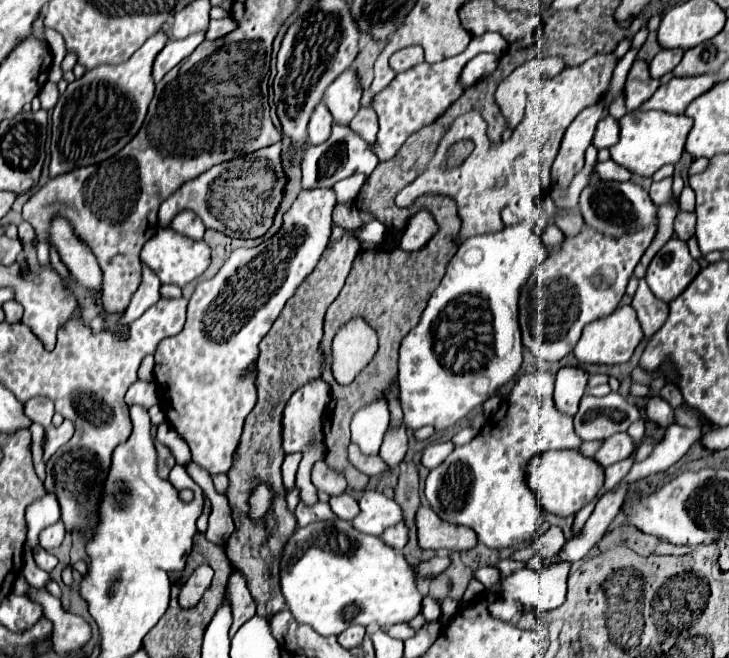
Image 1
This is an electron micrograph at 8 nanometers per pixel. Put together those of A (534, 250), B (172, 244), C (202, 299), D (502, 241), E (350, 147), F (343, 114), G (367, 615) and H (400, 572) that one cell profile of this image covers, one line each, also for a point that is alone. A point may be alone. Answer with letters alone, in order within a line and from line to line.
A D
B
C
E
F
G H

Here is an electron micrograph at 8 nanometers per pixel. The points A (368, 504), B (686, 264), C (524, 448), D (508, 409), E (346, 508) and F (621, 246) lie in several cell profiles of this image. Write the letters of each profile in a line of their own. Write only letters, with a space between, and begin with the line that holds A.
A
B
C D
E
F

